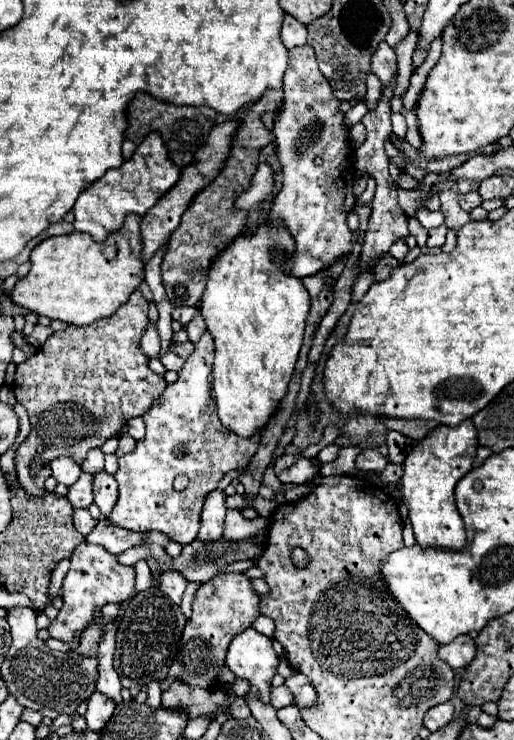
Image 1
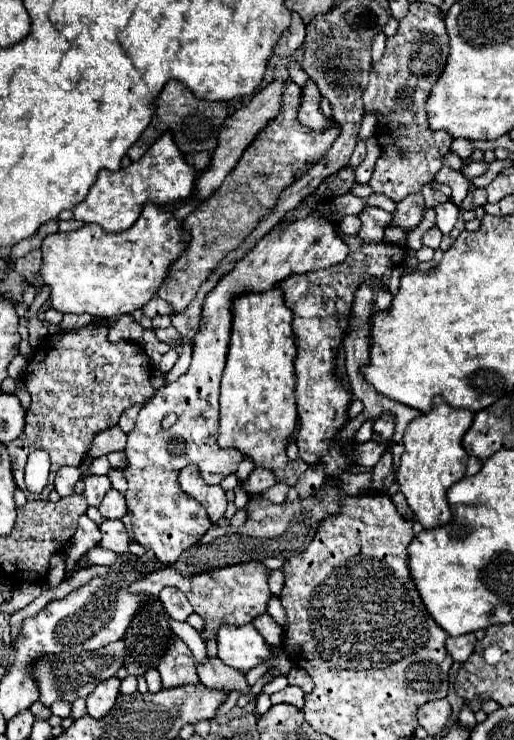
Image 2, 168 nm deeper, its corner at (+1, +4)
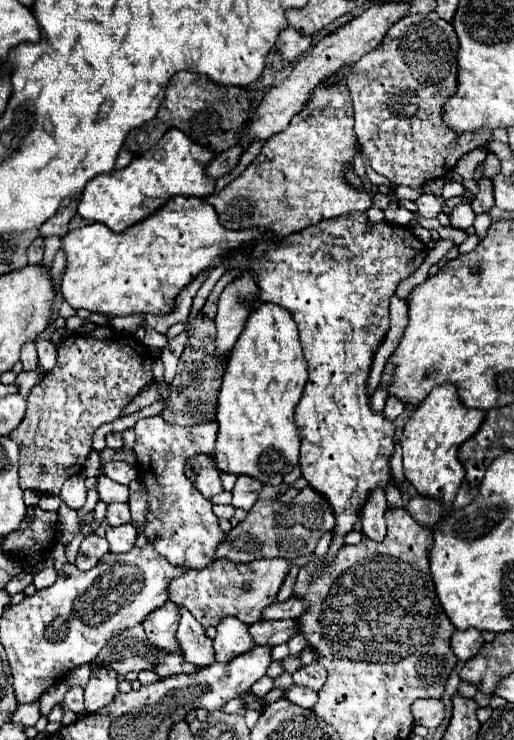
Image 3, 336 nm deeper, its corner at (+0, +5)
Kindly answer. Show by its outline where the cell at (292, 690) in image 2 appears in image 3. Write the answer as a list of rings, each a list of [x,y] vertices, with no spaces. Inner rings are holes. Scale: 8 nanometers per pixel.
[[[293,685],[285,691],[285,699],[289,699],[291,703],[299,705],[299,707],[305,707],[305,709],[311,709],[315,703],[317,703],[317,693],[307,689],[307,687],[299,687],[299,685]]]

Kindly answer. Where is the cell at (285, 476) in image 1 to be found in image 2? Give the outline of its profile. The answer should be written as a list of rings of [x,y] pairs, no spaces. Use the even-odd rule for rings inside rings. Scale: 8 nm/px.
[[[254,468],[248,476],[248,480],[240,482],[242,490],[248,494],[248,496],[254,496],[254,494],[262,494],[264,490],[268,490],[270,486],[276,484],[276,476],[274,472],[268,472],[264,468]]]

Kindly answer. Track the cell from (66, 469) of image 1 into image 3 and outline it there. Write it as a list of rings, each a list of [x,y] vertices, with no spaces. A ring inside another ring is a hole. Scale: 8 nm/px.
[[[79,473],[79,475],[69,477],[69,479],[63,483],[63,487],[61,487],[61,499],[63,499],[71,509],[79,509],[79,507],[85,503],[87,489],[85,489],[83,481],[85,481],[85,475]]]

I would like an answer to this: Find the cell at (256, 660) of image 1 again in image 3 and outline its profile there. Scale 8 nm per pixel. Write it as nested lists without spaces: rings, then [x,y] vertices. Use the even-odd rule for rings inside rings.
[[[225,617],[217,625],[217,637],[213,639],[215,657],[219,663],[229,663],[237,655],[243,655],[245,651],[251,651],[255,647],[255,641],[249,633],[249,627],[241,623],[235,617]]]

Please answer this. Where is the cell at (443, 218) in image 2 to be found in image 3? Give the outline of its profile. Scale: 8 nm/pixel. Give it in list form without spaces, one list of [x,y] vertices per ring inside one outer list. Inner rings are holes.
[[[461,203],[461,205],[455,205],[449,213],[449,221],[451,221],[451,227],[455,229],[467,229],[473,225],[473,219],[475,219],[475,213],[471,209],[469,203]]]

